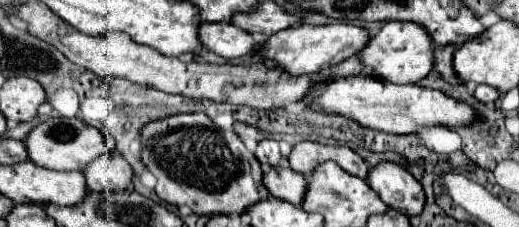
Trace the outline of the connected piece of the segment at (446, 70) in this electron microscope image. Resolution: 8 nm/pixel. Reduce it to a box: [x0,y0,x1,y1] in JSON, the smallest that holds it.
[434,45,461,84]

